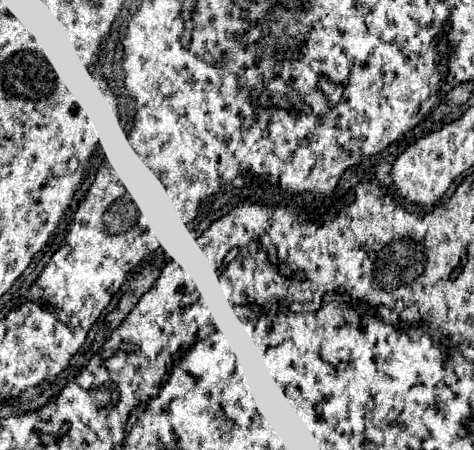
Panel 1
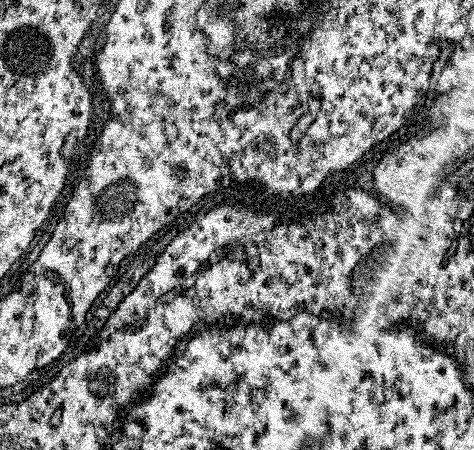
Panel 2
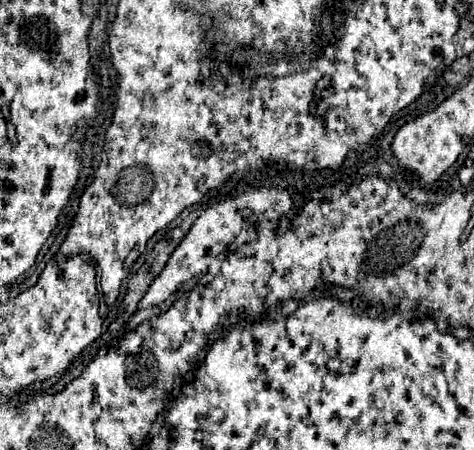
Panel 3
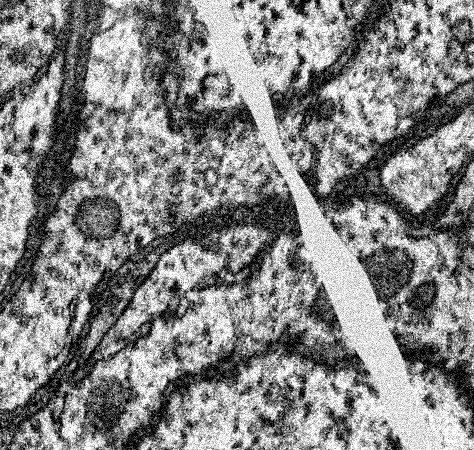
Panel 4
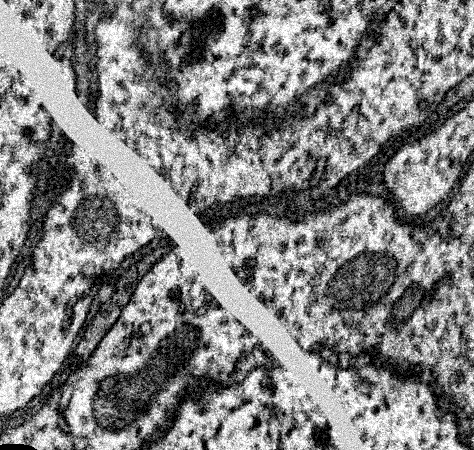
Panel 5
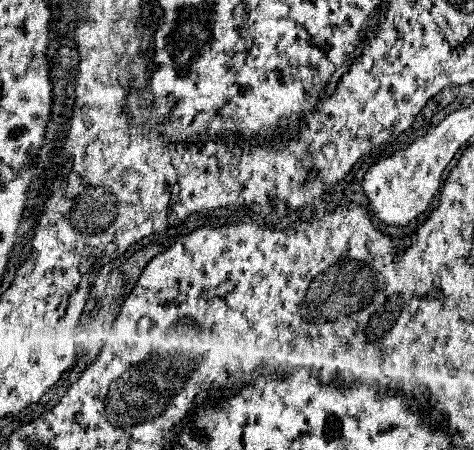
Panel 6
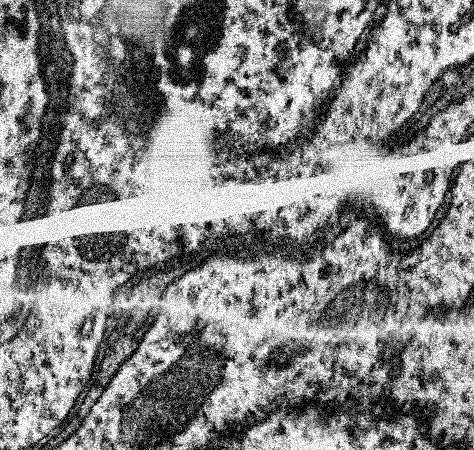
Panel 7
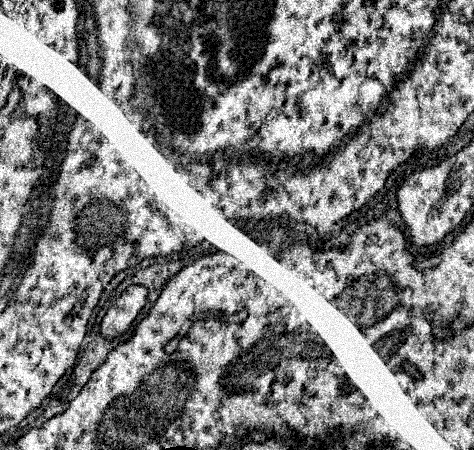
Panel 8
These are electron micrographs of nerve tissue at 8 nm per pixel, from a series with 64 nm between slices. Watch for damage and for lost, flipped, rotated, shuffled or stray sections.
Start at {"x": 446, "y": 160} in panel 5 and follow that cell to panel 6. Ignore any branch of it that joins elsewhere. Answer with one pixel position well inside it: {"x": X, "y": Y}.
{"x": 400, "y": 188}

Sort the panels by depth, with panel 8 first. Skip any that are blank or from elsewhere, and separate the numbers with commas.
8, 7, 6, 5, 4, 3, 2, 1

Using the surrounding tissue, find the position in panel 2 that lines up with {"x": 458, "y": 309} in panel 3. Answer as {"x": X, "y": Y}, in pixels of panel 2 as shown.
{"x": 431, "y": 333}

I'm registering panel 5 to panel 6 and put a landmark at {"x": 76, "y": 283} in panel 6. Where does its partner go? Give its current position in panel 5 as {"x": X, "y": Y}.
{"x": 74, "y": 289}

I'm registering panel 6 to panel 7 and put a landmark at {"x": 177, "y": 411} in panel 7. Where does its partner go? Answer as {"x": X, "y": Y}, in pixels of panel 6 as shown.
{"x": 159, "y": 398}

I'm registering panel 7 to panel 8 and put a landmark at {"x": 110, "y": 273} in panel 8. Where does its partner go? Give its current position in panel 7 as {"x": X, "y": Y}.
{"x": 108, "y": 282}

